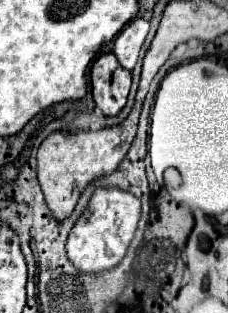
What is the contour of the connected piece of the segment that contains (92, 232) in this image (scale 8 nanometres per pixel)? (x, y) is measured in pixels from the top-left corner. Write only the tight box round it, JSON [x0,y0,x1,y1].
[66,187,140,273]

